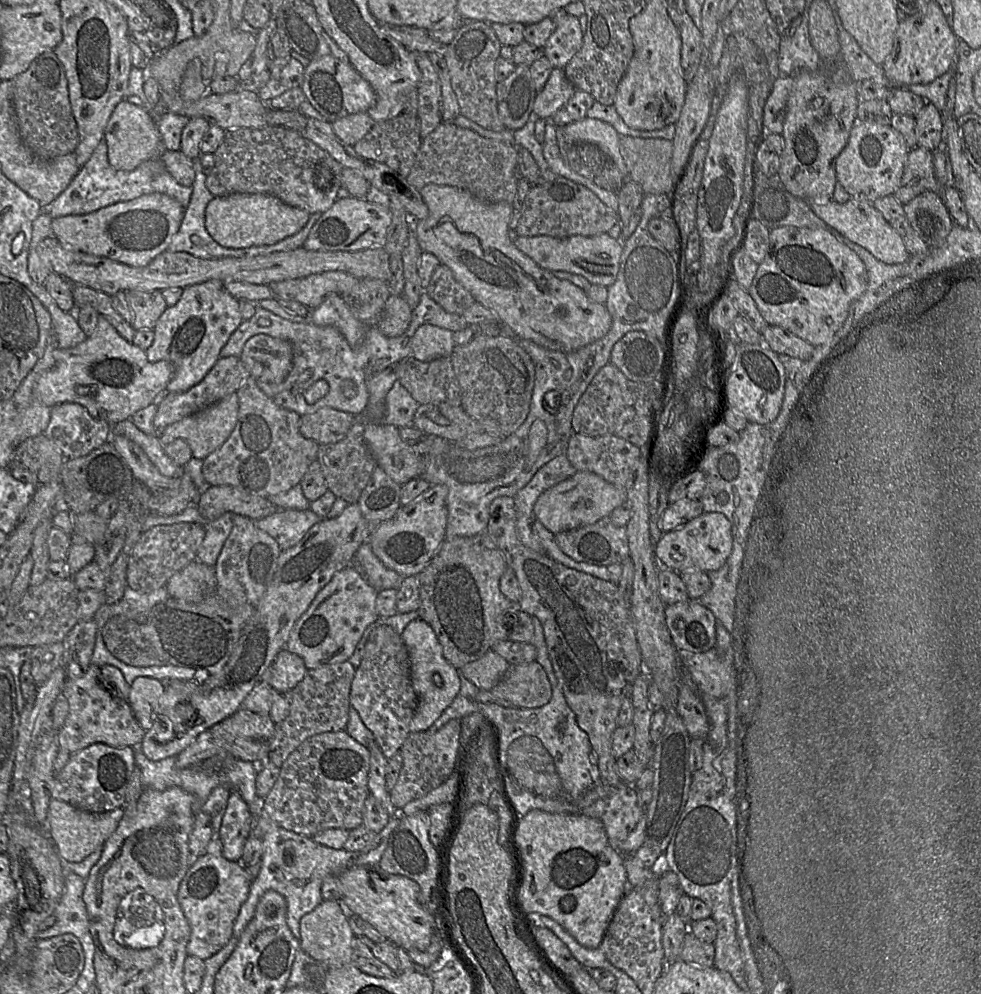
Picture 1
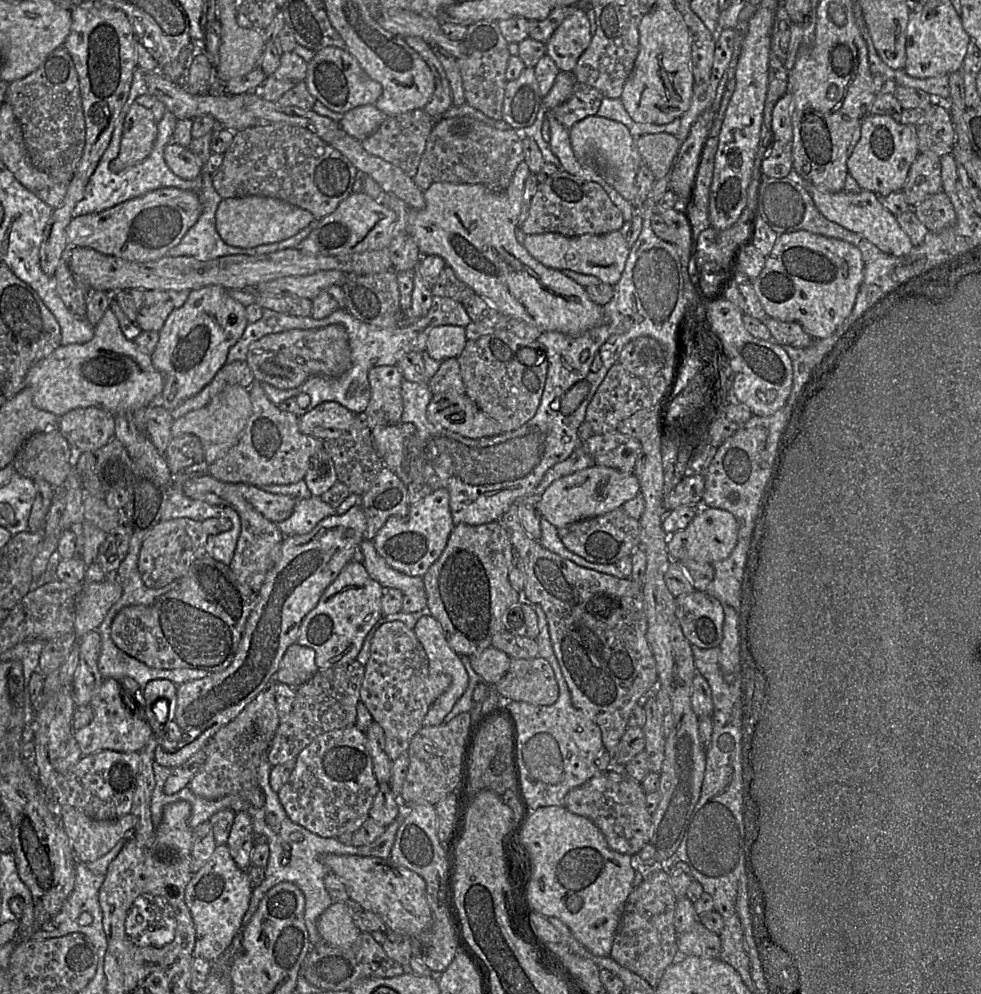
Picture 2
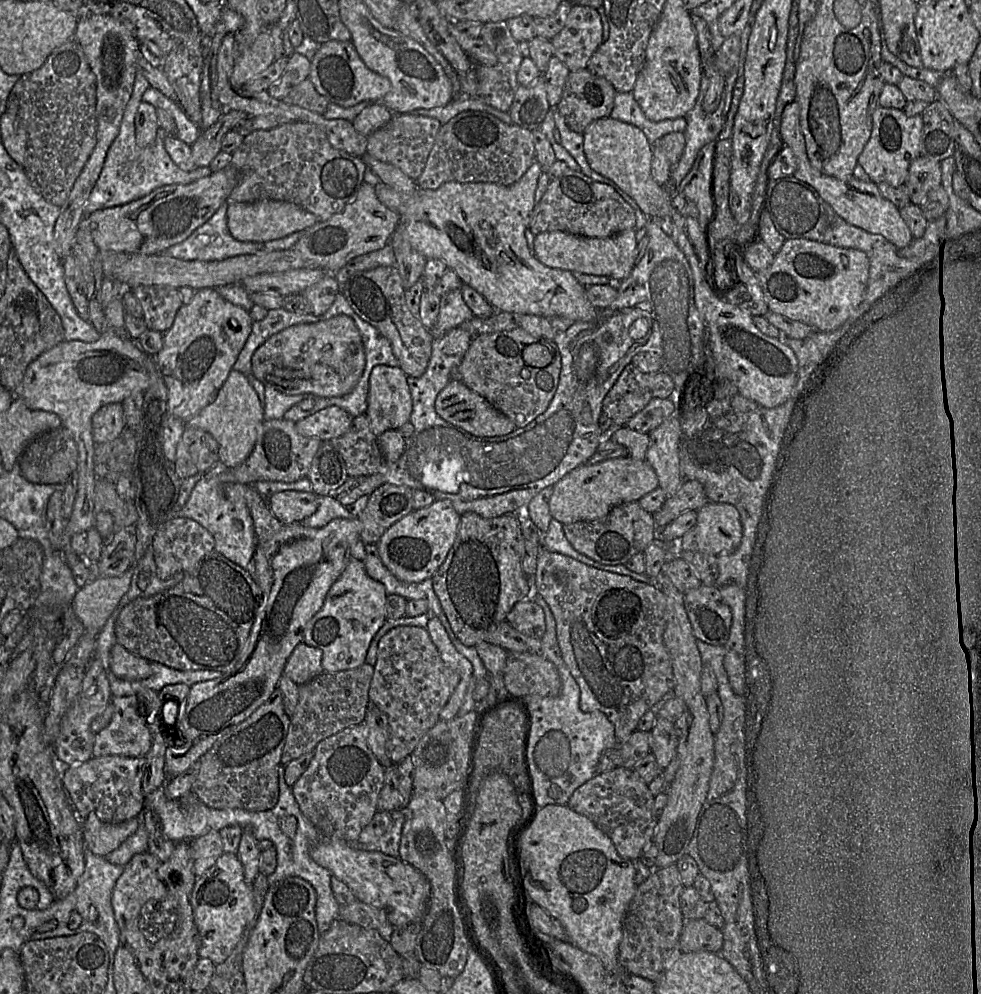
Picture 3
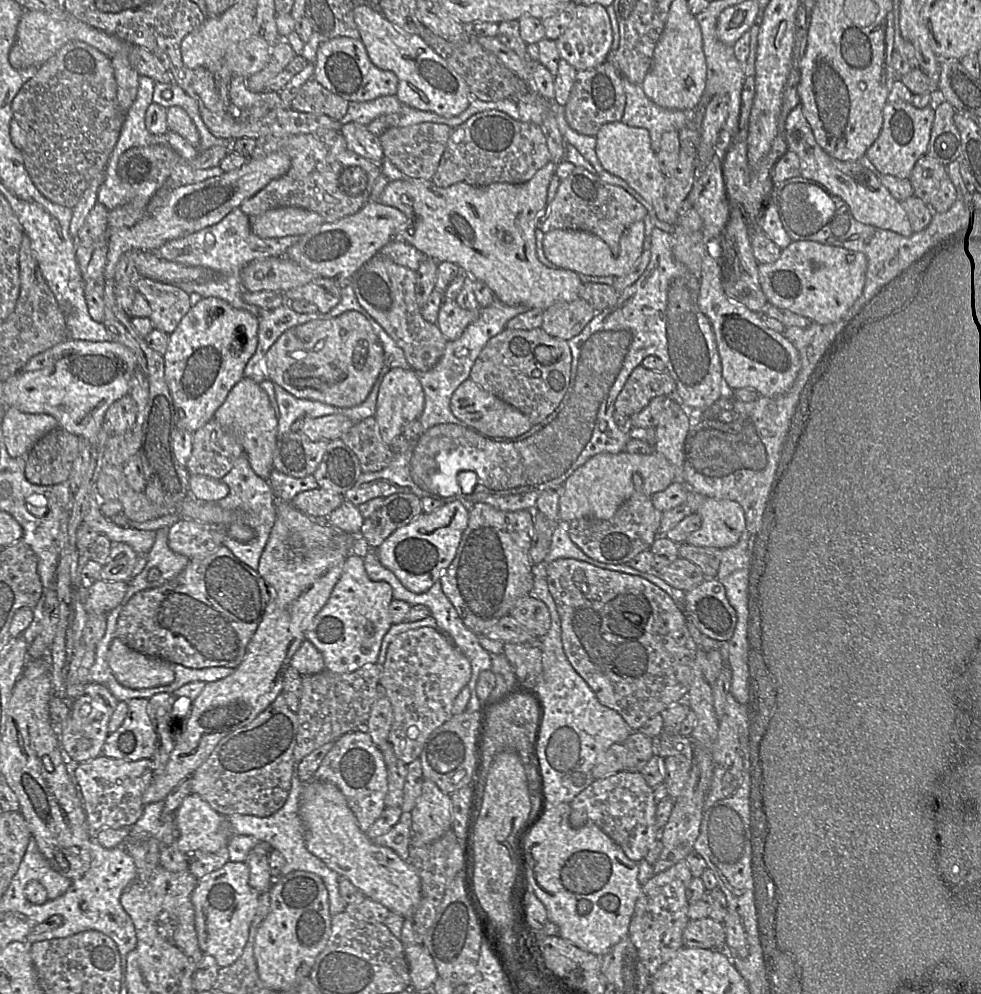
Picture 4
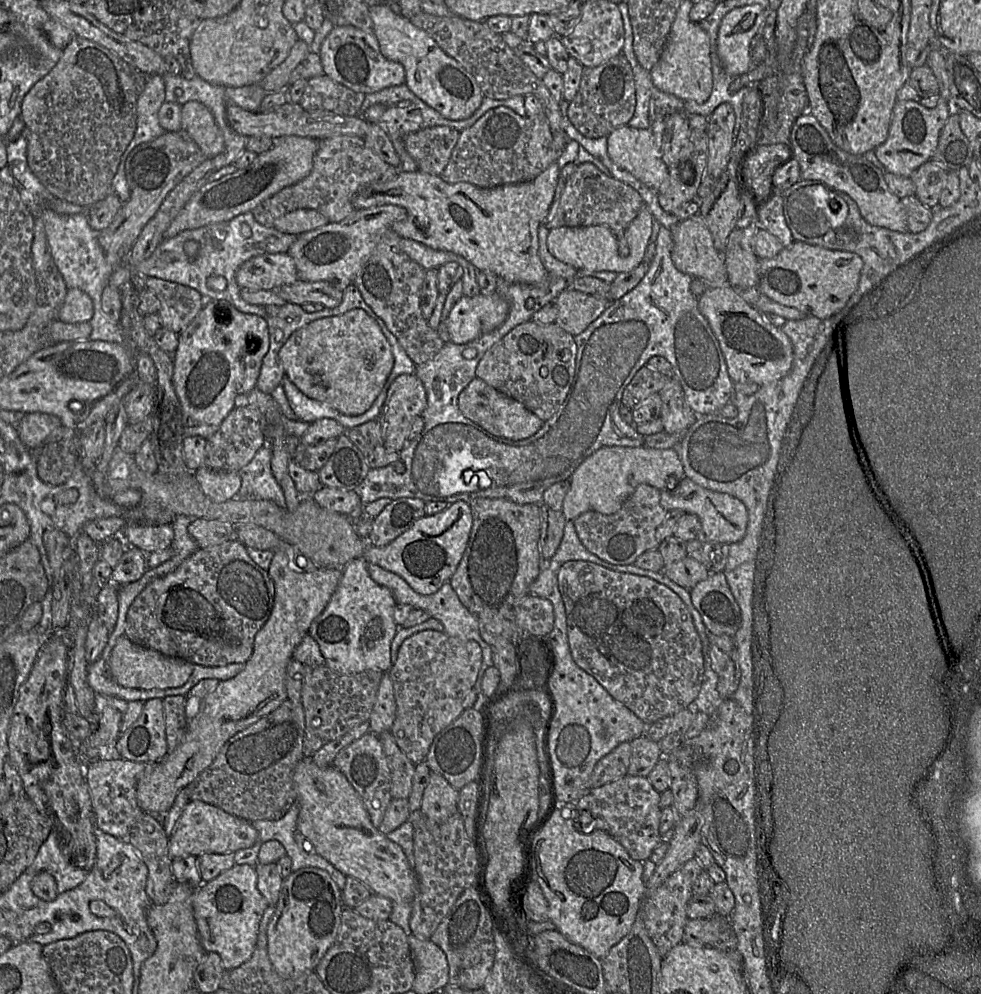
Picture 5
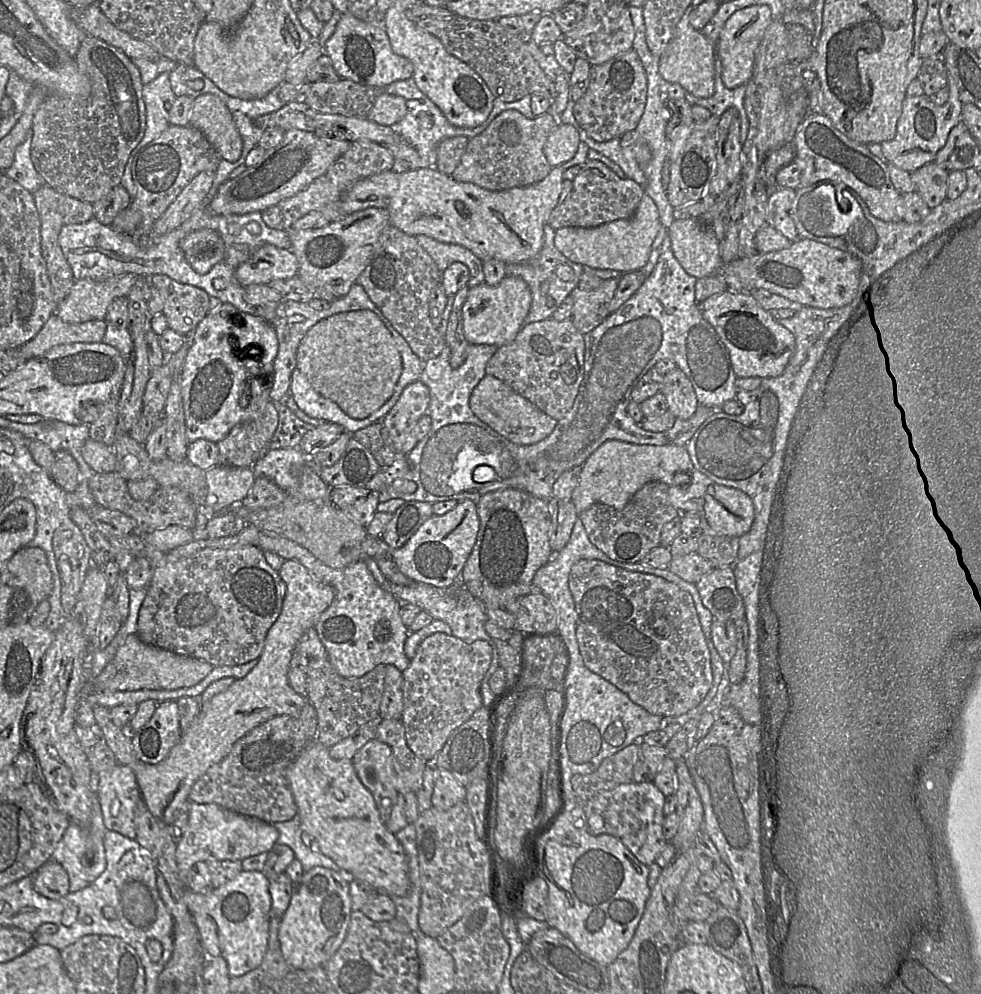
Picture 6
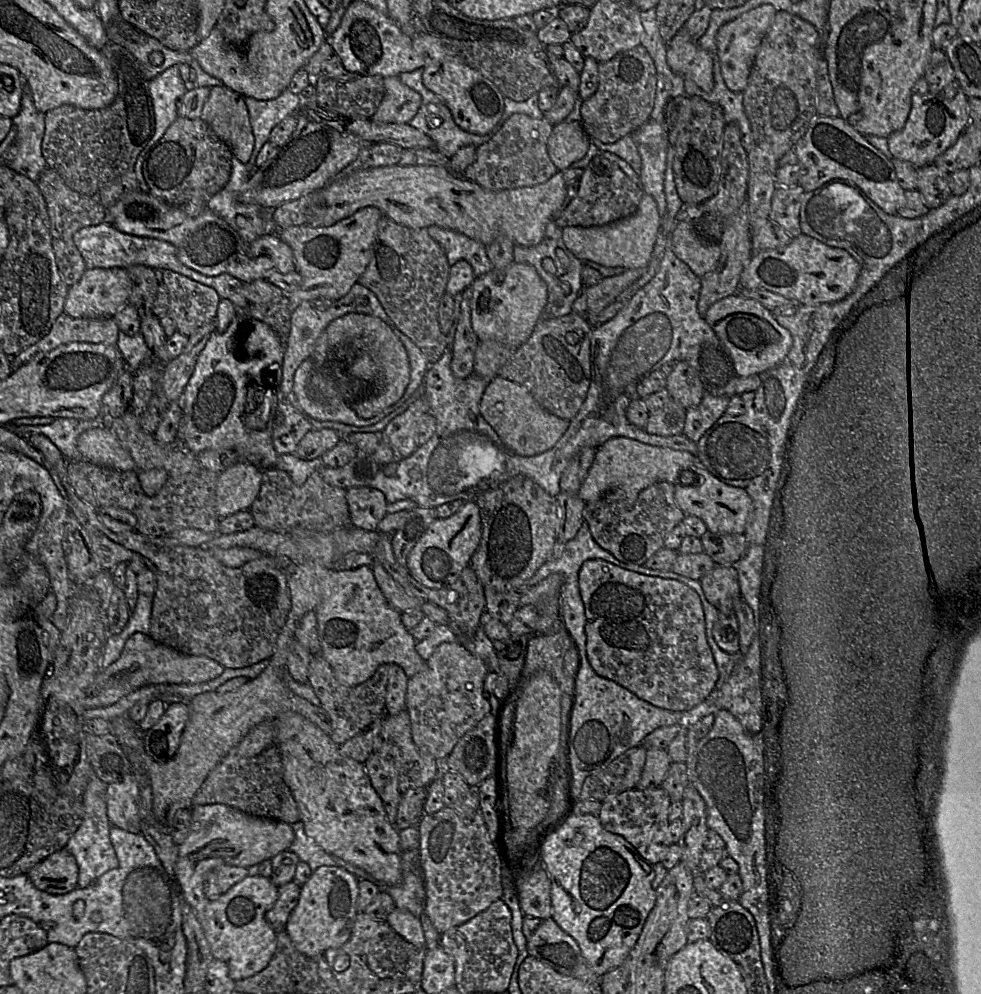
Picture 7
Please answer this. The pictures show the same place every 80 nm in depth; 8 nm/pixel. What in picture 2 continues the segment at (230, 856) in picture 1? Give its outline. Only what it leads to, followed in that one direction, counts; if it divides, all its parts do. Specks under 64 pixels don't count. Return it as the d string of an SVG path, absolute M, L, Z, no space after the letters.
M246 811L235 813L226 846L238 867L247 871L252 865L251 853L254 840L251 817Z

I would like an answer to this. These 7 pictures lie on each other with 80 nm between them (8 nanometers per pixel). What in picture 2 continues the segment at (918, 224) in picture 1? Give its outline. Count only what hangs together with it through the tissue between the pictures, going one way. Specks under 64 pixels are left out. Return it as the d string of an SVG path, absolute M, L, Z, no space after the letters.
M942 191L929 194L922 202L911 208L930 232L942 231L955 222L954 209Z

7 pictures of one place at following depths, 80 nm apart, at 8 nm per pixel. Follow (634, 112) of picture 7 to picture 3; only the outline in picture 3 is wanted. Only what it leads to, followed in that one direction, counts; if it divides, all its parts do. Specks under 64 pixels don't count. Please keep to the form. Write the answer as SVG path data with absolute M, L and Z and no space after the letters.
M587 69L570 71L561 101L555 108L571 130L583 134L587 126L593 121L610 117L616 93L615 88L607 79L597 76Z

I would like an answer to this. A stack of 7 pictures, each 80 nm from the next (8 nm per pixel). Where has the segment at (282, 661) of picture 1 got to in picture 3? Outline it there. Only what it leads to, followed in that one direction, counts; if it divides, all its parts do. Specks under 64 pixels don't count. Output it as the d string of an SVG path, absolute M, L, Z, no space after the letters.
M301 642L288 658L283 675L296 684L303 685L322 672L322 651Z

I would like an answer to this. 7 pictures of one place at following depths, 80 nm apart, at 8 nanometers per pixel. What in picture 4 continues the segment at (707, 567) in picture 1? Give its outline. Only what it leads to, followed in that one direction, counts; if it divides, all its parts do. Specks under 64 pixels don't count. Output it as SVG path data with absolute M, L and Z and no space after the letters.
M704 498L696 514L700 517L700 527L691 533L685 542L693 546L724 550L737 544L745 530L742 507L728 499Z

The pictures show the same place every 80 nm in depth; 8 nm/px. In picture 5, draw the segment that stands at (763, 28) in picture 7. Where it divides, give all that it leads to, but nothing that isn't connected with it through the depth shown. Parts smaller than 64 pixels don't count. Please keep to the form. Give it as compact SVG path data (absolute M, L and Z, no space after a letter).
M759 4L735 8L723 17L717 53L727 75L738 77L751 69L751 41L760 33L766 19L767 9Z

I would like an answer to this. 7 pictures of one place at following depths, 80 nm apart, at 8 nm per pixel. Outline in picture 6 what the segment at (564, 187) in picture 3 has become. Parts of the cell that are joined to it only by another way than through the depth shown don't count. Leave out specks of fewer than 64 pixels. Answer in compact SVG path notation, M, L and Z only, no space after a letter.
M588 160L584 163L572 182L573 187L562 203L559 215L547 221L554 230L563 227L597 227L630 218L645 194L641 185L631 179L619 177L598 160Z

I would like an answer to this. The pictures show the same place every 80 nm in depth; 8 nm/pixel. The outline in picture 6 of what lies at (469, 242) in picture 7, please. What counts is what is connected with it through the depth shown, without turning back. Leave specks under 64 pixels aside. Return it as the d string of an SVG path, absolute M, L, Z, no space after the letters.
M418 235L416 239L418 244L434 260L441 272L454 262L461 262L469 269L468 288L484 282L483 261L469 249L458 244L439 242L425 235Z

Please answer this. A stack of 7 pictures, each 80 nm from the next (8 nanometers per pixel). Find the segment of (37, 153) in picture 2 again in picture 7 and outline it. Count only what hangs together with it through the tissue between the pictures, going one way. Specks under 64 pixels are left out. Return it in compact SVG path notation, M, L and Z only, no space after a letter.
M110 42L102 49L110 62L118 81L118 90L113 102L101 109L83 109L62 105L45 113L45 133L42 154L46 166L57 171L72 190L96 197L108 182L125 174L136 164L142 150L150 144L155 132L155 113L147 83L137 60L122 46Z

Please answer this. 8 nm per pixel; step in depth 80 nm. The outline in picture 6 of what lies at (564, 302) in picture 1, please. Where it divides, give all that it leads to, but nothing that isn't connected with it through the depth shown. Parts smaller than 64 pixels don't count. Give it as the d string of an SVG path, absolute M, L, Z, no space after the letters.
M434 166L403 172L387 170L358 181L344 195L341 207L347 216L367 208L384 209L389 216L389 225L402 232L415 237L425 235L439 242L461 245L483 262L497 259L506 264L524 263L532 259L541 249L544 225L558 203L564 172L563 167L553 167L548 176L537 183L490 191L473 183L458 182Z

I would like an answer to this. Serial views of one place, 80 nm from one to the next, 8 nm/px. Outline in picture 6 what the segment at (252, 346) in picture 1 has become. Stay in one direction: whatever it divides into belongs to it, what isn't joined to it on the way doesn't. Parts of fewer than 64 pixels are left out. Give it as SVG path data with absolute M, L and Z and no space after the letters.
M369 310L333 315L315 324L299 344L297 366L323 397L335 402L352 419L362 420L380 409L392 396L402 373L402 358L391 332Z

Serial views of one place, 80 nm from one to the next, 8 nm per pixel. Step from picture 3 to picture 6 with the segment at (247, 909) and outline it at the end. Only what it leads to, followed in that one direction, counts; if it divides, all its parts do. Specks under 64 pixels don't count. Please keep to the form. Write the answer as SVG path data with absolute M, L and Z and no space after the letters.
M242 871L233 880L206 894L185 889L183 900L199 932L200 943L209 957L225 959L231 977L257 968L268 947L272 899L269 879L261 871Z

